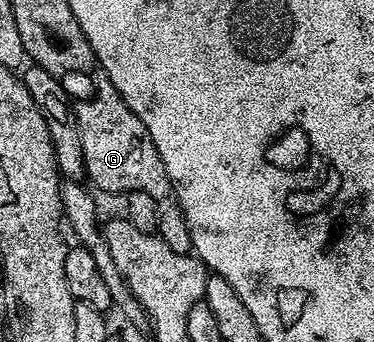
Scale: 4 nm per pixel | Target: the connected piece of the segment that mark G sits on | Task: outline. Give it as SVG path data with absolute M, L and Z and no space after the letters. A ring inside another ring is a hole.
M98 70L93 76L94 97L76 108L76 123L84 150L85 179L91 180L102 192L143 192L152 194L154 200L165 201L165 196L169 197L172 192L168 170L164 170L164 162L144 122L132 114L128 102L120 98L106 72Z

